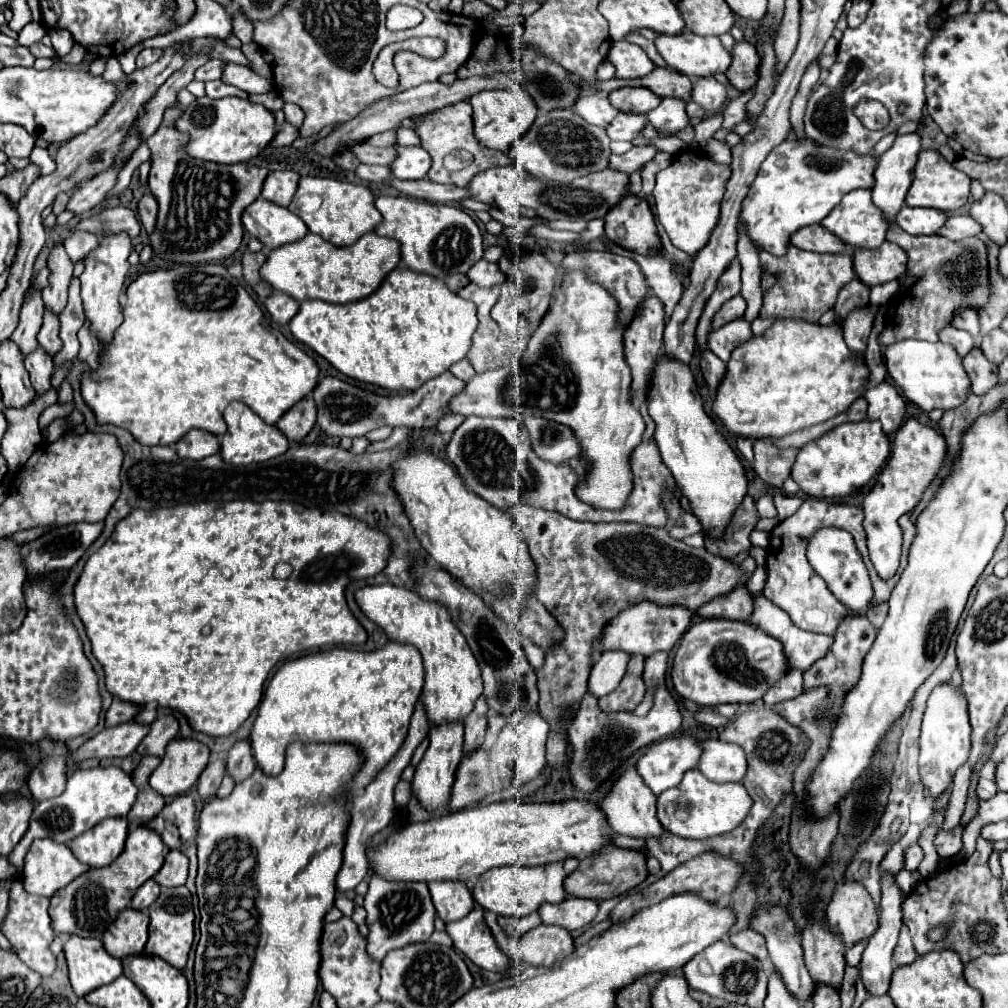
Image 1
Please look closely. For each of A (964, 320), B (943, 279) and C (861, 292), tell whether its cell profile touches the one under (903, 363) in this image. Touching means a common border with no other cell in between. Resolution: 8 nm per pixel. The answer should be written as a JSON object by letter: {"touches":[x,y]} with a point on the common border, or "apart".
{"A":"apart","B":{"touches":[911,338]},"C":"apart"}

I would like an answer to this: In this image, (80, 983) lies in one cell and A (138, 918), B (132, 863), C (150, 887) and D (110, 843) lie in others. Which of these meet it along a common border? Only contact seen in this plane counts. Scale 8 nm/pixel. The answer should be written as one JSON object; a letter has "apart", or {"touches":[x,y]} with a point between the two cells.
{"A":{"touches":[108,952]},"B":{"touches":[83,936]},"C":"apart","D":"apart"}

